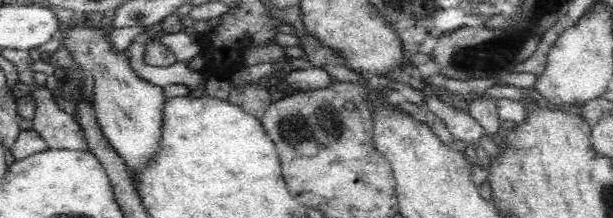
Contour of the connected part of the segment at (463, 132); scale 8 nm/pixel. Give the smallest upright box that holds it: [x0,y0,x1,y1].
[422,95,485,151]

